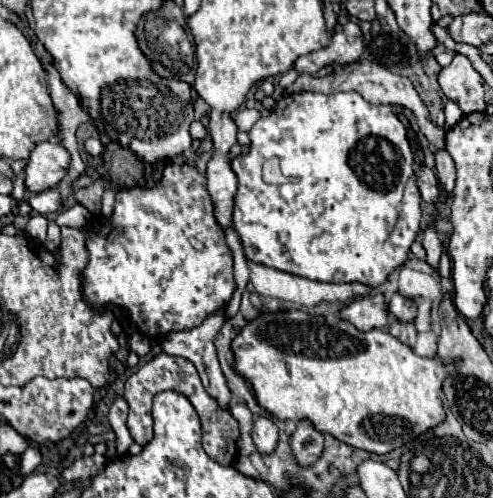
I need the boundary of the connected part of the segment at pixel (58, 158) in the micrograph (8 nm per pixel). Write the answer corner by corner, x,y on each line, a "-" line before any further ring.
53,141
39,143
33,149
25,169
27,189
33,193
53,189
67,175
69,161
71,155
61,143
53,143

